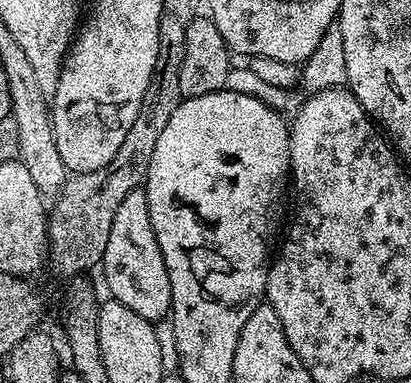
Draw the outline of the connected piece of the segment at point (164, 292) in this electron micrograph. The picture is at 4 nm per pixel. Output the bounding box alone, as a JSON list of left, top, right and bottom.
[100,189,173,324]

